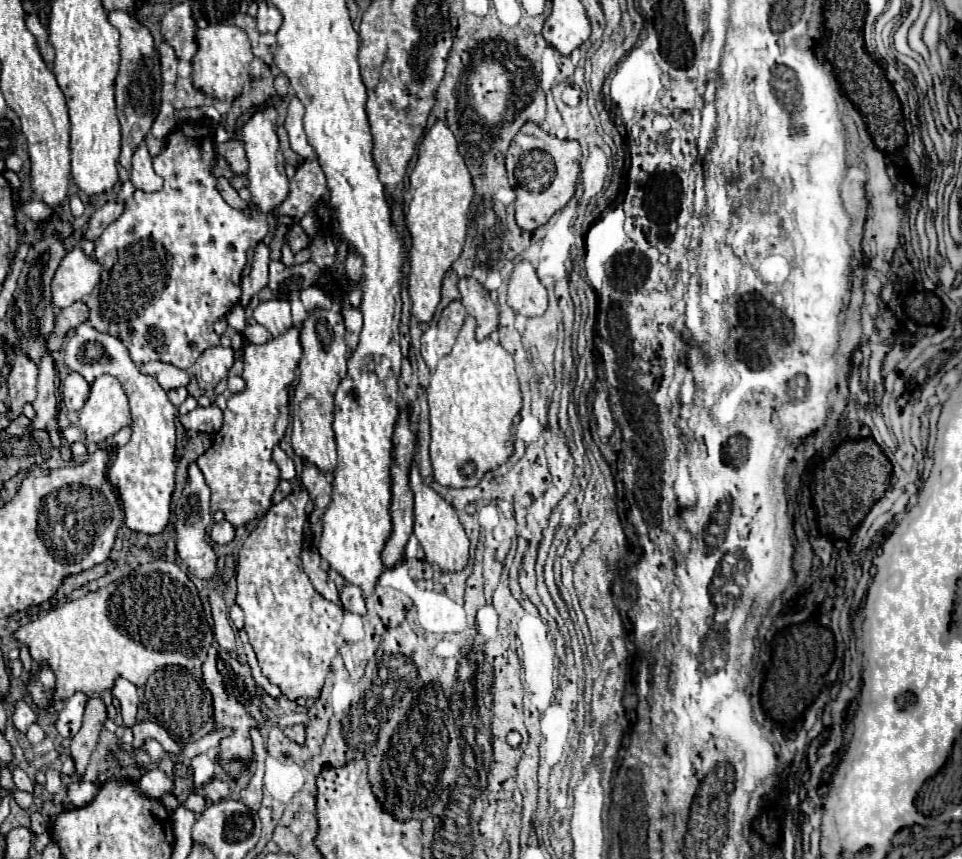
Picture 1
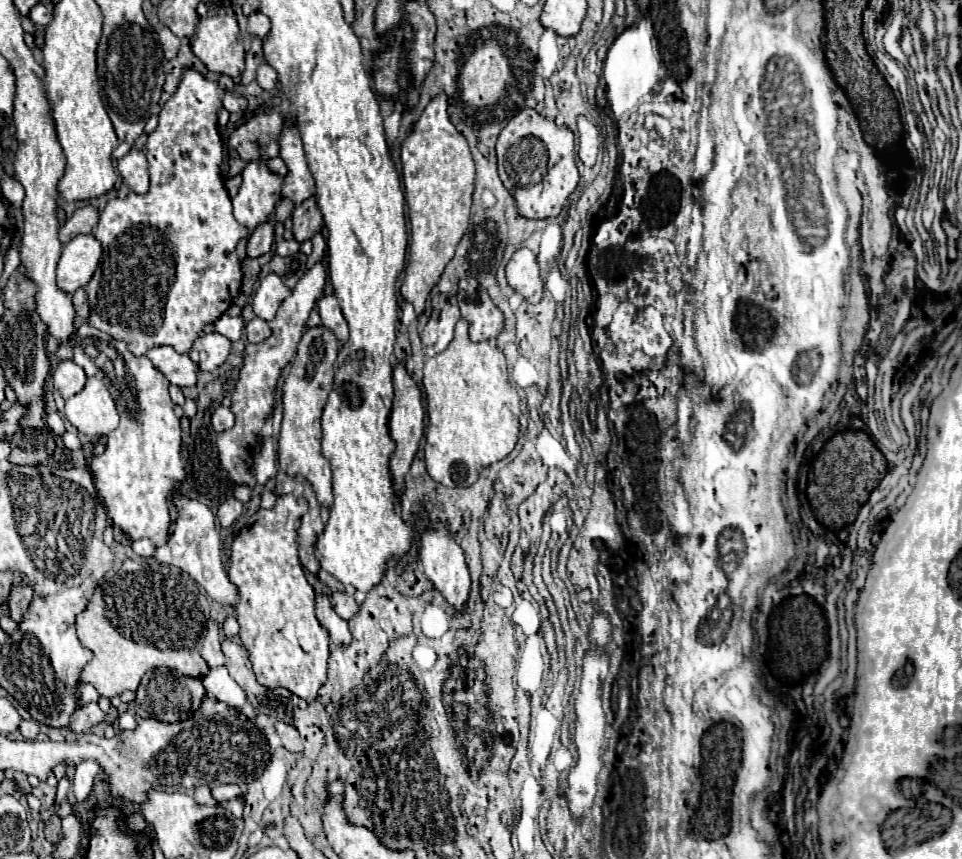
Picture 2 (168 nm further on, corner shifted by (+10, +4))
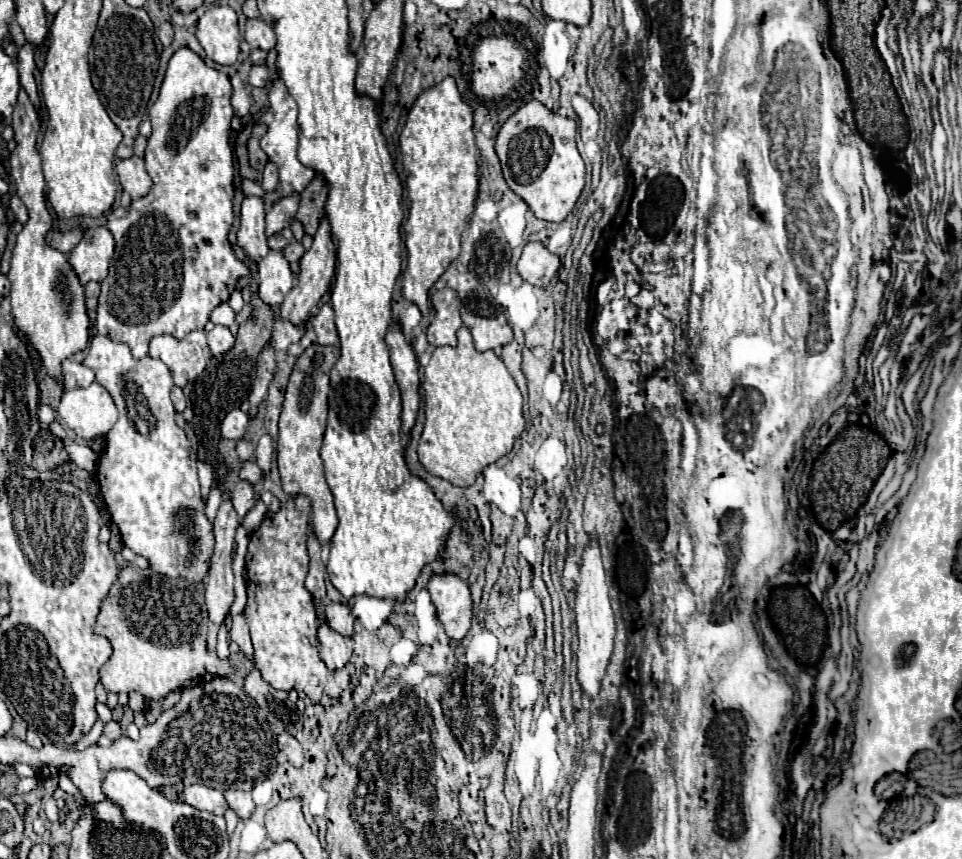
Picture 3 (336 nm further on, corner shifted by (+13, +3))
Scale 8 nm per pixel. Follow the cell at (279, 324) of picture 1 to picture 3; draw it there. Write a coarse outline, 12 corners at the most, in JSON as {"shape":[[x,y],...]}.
{"shape":[[282,252],[258,262],[260,300],[278,308],[294,286]]}

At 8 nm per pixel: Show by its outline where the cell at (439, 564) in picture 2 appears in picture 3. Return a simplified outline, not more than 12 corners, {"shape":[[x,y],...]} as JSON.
{"shape":[[442,572],[428,580],[438,618],[452,640],[470,630],[468,584]]}

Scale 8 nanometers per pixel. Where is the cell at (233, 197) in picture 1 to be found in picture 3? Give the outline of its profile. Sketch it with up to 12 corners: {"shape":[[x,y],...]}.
{"shape":[[264,198],[240,206],[238,244],[252,262],[268,252]]}

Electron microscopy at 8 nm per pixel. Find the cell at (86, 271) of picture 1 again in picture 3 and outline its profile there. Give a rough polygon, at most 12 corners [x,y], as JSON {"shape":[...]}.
{"shape":[[108,228],[86,230],[68,254],[78,280],[102,280],[114,254]]}

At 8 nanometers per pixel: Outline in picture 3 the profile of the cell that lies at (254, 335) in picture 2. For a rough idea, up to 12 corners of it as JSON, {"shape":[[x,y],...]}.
{"shape":[[276,316],[268,346],[286,350],[300,340],[302,326]]}

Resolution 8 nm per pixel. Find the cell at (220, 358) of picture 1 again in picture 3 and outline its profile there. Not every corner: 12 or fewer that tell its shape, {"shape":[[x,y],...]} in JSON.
{"shape":[[226,326],[208,332],[212,356],[226,354],[234,336]]}

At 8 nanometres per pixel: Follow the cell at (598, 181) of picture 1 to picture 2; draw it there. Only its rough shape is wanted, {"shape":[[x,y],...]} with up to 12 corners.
{"shape":[[583,115],[579,157],[593,167],[599,151],[599,127]]}

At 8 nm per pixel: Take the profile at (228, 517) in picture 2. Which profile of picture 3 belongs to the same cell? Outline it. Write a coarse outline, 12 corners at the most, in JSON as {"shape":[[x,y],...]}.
{"shape":[[244,480],[232,492],[238,518],[254,506],[254,488]]}

